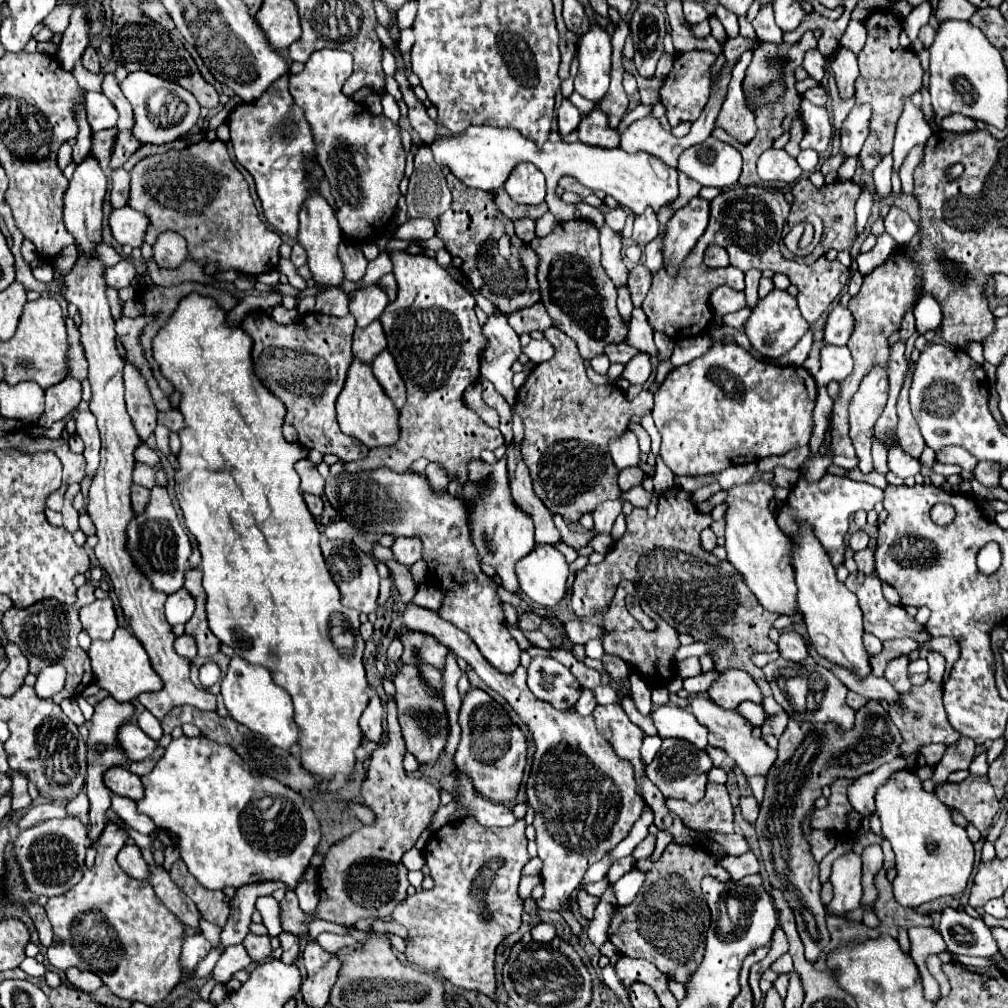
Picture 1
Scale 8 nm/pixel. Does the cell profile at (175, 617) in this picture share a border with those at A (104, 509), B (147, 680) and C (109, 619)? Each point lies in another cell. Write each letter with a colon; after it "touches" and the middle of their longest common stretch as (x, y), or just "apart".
A: touches (165, 614)
B: apart
C: apart

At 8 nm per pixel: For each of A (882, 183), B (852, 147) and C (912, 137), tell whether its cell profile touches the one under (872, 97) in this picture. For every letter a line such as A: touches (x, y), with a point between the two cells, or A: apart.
A: touches (879, 161)
B: touches (868, 124)
C: touches (896, 125)

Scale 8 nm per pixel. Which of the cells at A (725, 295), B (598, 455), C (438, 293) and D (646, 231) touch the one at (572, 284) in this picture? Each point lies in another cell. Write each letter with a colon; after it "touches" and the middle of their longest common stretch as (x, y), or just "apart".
A: apart
B: touches (570, 338)
C: apart
D: apart

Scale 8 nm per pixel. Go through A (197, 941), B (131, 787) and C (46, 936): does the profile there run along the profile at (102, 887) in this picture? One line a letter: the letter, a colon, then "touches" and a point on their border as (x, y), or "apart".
A: touches (181, 949)
B: apart
C: touches (50, 924)

